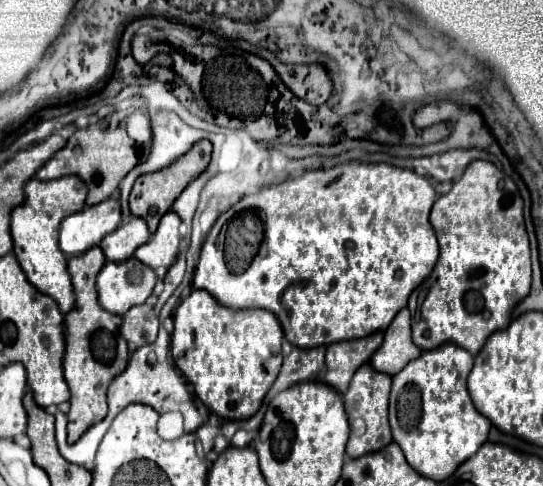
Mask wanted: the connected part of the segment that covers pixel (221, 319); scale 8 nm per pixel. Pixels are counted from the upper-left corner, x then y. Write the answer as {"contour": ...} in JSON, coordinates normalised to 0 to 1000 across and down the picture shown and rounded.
{"contour":[[[355,595],[348,611],[341,611],[322,644],[319,644],[322,677],[315,685],[315,730],[333,759],[333,767],[348,780],[359,796],[366,821],[396,846],[407,862],[455,862],[462,858],[495,796],[506,784],[506,772],[517,755],[517,706],[521,706],[521,677],[514,656],[492,636],[425,636],[407,628],[396,611],[381,599]]]}

